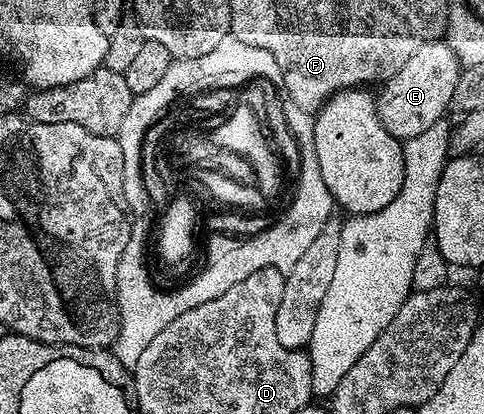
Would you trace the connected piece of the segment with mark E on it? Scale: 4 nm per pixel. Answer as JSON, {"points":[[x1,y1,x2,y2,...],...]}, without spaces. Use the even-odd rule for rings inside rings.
{"points":[[442,38,433,39,430,43,423,43,393,77,378,88,375,104,381,125,393,137,406,141,417,137,451,111,453,89,457,89,457,77,461,70,461,56,453,50]]}

